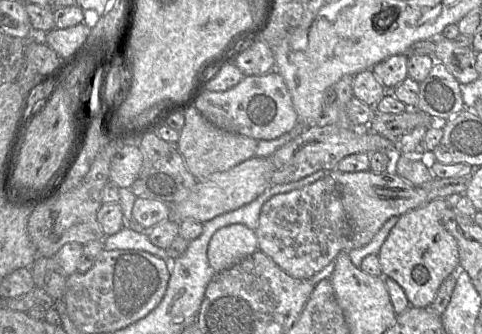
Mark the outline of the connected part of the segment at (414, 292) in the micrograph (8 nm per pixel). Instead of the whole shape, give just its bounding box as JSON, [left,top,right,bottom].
[377,198,459,307]

